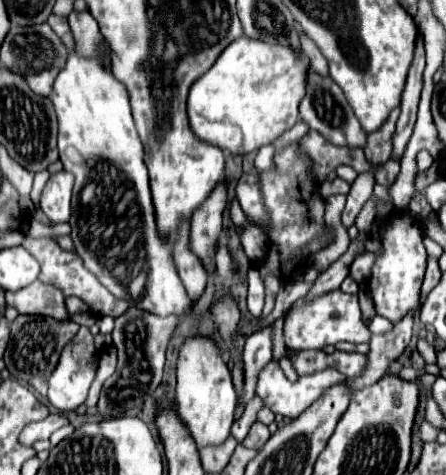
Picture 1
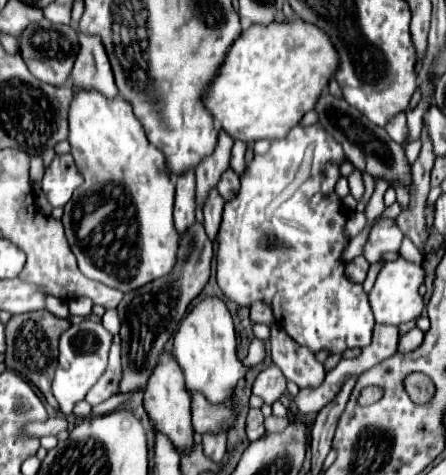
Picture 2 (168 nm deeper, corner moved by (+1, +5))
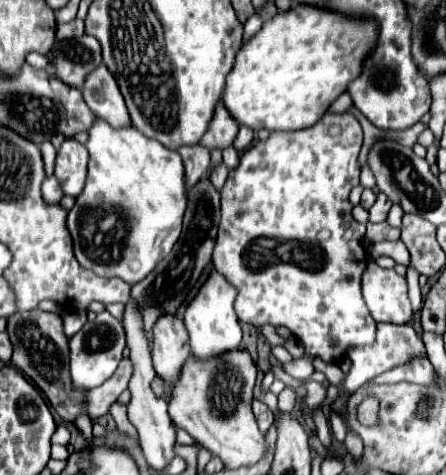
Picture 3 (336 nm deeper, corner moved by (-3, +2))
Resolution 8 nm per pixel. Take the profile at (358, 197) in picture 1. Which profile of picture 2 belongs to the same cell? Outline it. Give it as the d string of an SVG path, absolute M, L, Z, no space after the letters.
M399 112L387 126L385 126L385 132L389 134L391 140L395 142L403 142L407 138L407 124L405 124L405 112Z

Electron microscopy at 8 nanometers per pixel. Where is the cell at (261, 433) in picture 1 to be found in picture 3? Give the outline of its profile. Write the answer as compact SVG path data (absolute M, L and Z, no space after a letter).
M255 399L255 401L253 401L253 413L255 413L255 419L257 419L257 423L259 423L259 429L261 429L263 433L267 433L269 427L271 427L271 423L273 423L273 413L271 413L271 409L269 409L265 403L261 403L259 399Z

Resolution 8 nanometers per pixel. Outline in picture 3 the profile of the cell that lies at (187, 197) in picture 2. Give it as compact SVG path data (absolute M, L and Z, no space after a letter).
M183 145L177 149L185 163L185 181L187 189L191 189L207 171L211 163L211 151L205 145Z

